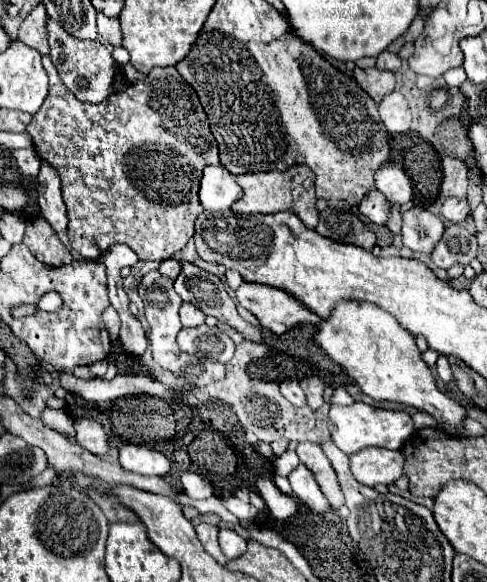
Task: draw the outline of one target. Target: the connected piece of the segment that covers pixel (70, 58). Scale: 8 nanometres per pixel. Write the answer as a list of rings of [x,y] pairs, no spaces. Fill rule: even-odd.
[[[51,21],[47,23],[49,29],[49,47],[51,47],[51,61],[59,71],[59,77],[63,79],[65,87],[79,99],[87,103],[101,103],[107,99],[111,93],[113,77],[115,77],[115,61],[111,53],[101,45],[99,41],[79,41],[65,33],[65,29],[57,23]]]

